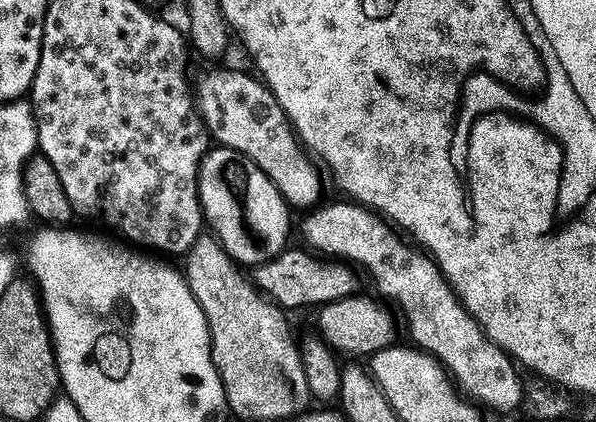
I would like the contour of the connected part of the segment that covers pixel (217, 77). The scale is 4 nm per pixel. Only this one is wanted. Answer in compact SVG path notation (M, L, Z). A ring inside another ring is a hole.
M211 63L208 69L194 70L193 96L195 108L212 138L224 149L232 149L257 163L277 187L288 206L307 211L320 204L323 181L315 170L316 162L305 152L291 128L289 119L271 89L258 76L239 69L222 69Z

